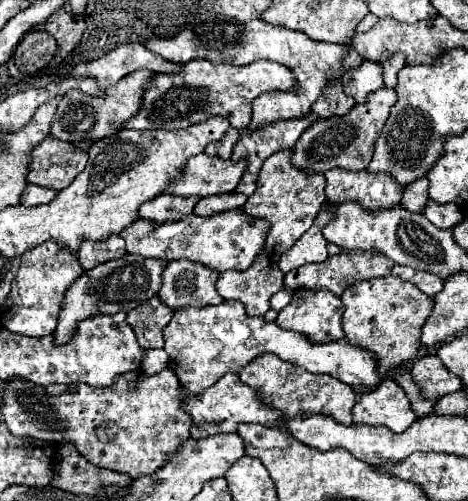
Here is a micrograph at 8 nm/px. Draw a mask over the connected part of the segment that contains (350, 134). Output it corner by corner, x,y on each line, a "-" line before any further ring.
382,86
380,90
376,90
376,94
372,94
372,98
368,98
368,102
356,104
348,114
340,118
320,118
298,138
292,156
294,166
308,172
326,172
330,168
342,168
352,172
366,170
374,154
376,136
380,136
380,130
386,124
390,108
394,104
396,104
394,88

